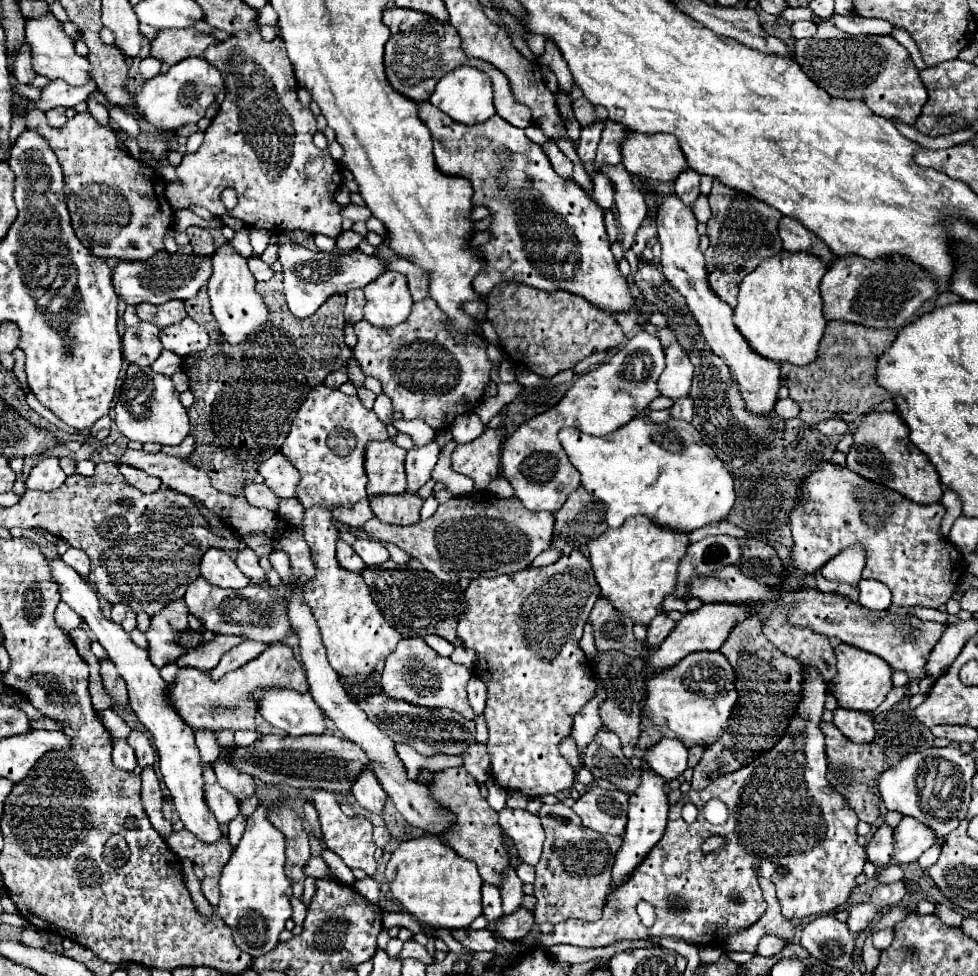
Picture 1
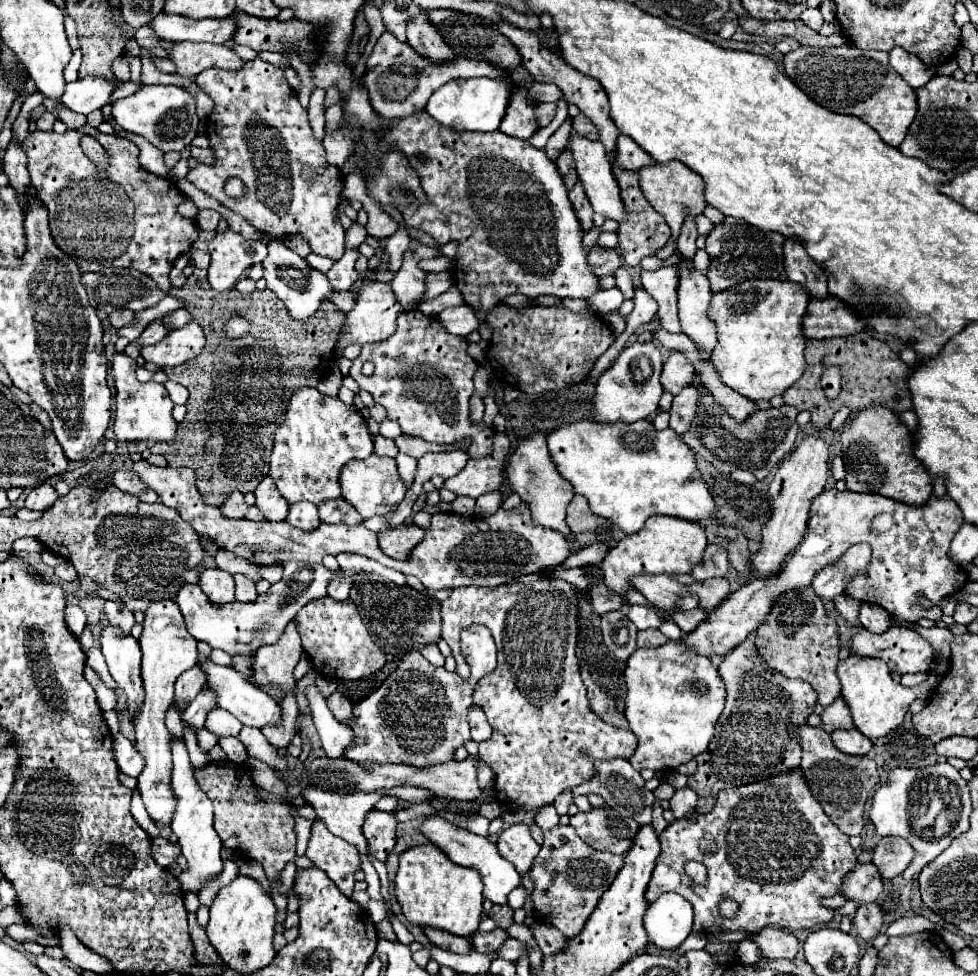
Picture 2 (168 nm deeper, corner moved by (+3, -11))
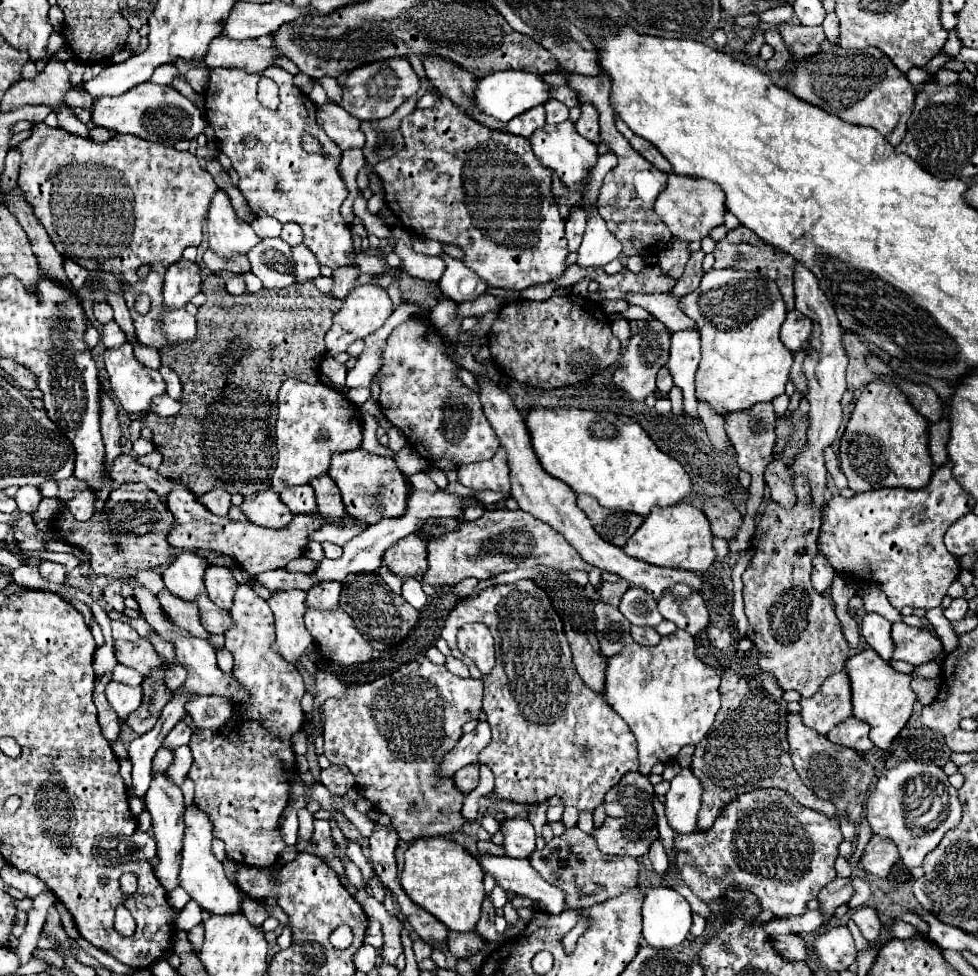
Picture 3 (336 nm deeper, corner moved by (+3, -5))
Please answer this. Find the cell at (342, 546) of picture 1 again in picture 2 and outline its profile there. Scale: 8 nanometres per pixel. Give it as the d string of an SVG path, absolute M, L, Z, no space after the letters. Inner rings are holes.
M335 579L327 587L327 595L337 601L347 601L349 599L349 589L351 589L351 579Z

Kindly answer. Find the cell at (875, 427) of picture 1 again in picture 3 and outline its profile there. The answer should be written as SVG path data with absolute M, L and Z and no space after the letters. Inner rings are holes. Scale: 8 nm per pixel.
M883 381L869 383L857 397L839 445L839 461L849 489L855 493L883 487L923 489L933 475L933 461L927 449L927 427L929 421L911 407L895 385Z

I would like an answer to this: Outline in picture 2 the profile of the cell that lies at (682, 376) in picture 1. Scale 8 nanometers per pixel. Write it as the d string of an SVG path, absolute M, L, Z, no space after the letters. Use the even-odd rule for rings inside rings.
M675 351L669 355L669 359L663 365L663 375L661 375L661 385L665 391L677 395L683 387L687 387L693 381L695 375L695 367L691 365L691 361Z

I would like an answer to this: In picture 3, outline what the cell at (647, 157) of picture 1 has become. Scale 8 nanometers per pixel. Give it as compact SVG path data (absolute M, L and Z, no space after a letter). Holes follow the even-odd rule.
M669 173L667 189L655 201L655 213L659 215L659 219L665 225L671 219L687 219L687 221L681 221L683 227L679 227L677 231L671 231L673 237L677 237L681 241L701 241L703 237L707 237L709 229L713 229L715 225L723 223L725 193L721 193L717 183L713 183L713 181L699 179L699 177L689 177L689 175L677 175L677 173L673 175L673 173ZM675 215L679 215L679 217L675 217ZM695 215L699 215L699 221L695 219Z

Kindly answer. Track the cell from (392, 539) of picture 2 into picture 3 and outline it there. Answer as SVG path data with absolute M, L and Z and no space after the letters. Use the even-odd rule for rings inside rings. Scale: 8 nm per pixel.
M417 533L403 537L395 545L385 551L383 561L389 565L389 569L399 577L415 577L421 581L423 573L427 571L427 549L425 539Z

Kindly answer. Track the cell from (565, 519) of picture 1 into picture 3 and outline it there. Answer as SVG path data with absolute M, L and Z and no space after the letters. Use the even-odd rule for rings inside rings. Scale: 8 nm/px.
M577 495L577 505L585 515L591 519L593 529L609 543L621 547L625 541L637 531L637 527L643 523L639 515L625 513L619 509L607 509L597 503L591 495Z

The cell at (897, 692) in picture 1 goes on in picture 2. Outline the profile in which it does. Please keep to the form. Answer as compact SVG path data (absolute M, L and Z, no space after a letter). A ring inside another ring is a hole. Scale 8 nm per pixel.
M841 695L829 707L825 707L825 711L821 713L821 725L827 733L833 733L835 729L851 729L853 727L851 711Z

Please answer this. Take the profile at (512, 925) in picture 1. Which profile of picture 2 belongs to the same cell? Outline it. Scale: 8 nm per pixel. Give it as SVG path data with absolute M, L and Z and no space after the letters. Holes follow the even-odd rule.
M495 929L491 933L483 933L483 931L477 931L473 937L471 937L471 947L479 953L495 953L497 947L501 947L501 943L509 939L507 931L505 929Z

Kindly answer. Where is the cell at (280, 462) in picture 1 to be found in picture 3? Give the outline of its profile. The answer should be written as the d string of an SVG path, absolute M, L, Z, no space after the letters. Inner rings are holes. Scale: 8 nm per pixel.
M273 487L253 493L253 495L247 495L245 501L241 503L241 509L245 511L245 515L251 523L275 527L275 529L285 527L293 519L293 513L279 499L279 493L275 493Z

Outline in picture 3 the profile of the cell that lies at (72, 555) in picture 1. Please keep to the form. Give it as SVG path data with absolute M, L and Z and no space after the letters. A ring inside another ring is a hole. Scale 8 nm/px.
M41 561L41 575L45 579L49 579L49 581L63 583L63 579L65 579L65 565L53 563L53 561Z

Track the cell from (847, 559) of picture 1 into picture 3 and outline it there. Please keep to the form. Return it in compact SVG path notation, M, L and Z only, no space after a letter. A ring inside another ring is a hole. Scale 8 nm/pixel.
M817 553L817 557L813 559L813 573L811 573L811 583L813 583L813 589L817 593L825 593L831 583L833 583L833 577L837 573L831 569L829 561L825 557L821 557L821 553Z

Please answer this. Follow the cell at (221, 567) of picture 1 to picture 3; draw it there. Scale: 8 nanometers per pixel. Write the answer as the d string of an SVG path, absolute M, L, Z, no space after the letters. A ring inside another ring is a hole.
M209 565L205 569L205 587L207 587L209 599L215 605L219 605L221 609L231 609L237 581L235 581L235 577L233 577L229 567Z

